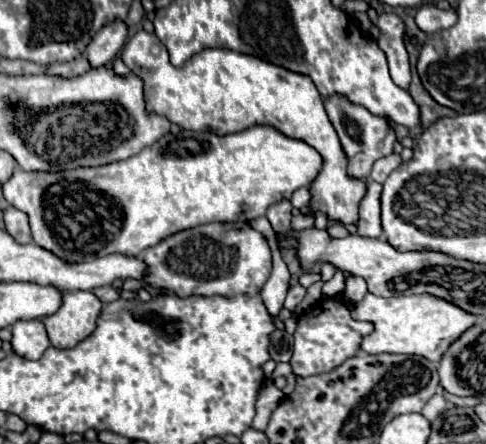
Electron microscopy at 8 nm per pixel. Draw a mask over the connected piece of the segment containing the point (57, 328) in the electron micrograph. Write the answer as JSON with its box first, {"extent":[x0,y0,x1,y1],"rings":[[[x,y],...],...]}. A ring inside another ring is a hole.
{"extent":[41,290,103,348],"rings":[[[89,290],[63,292],[63,304],[59,306],[59,312],[41,318],[49,342],[55,348],[73,348],[95,330],[101,306],[103,304],[99,298]]]}

